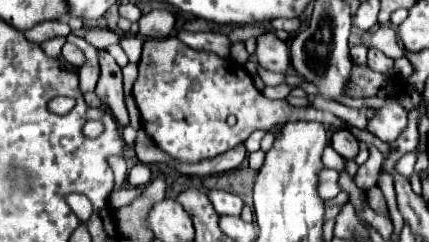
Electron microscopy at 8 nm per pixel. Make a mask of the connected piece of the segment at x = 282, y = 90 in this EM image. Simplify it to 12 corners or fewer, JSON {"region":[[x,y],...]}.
{"region":[[282,83],[278,87],[264,87],[262,95],[268,99],[288,97],[292,85]]}

